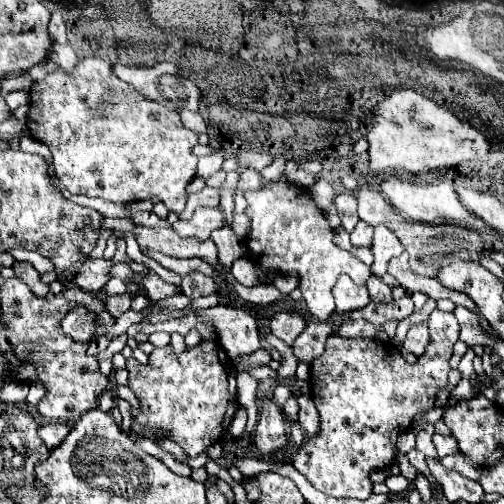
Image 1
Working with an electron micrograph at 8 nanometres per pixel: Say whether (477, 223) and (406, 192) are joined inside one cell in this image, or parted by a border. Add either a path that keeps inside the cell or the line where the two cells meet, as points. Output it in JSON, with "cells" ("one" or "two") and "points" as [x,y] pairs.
{"cells":"one","points":[[442,206]]}

